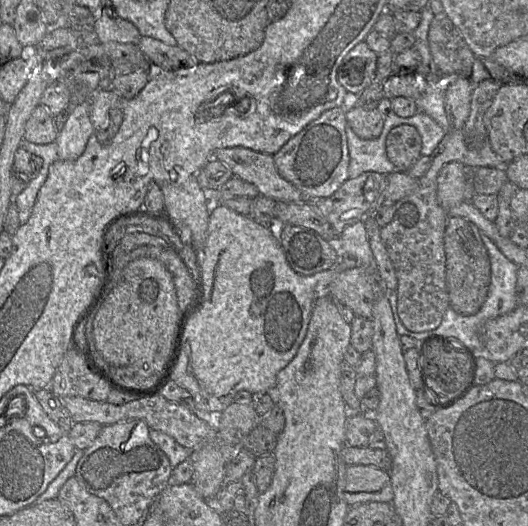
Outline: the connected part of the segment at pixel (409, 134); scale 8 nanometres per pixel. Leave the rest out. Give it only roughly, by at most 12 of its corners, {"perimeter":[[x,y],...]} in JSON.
{"perimeter":[[400,124],[386,137],[386,155],[398,171],[421,156],[417,129]]}

